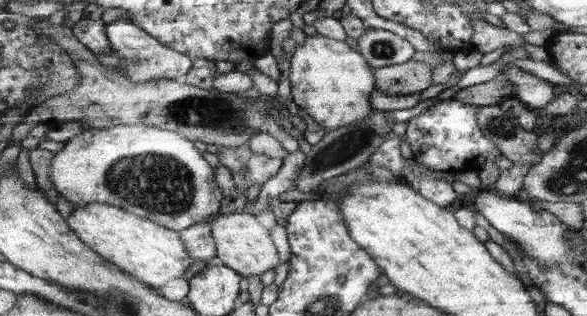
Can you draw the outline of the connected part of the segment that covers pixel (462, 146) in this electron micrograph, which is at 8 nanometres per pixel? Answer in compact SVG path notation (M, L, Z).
M453 97L445 99L408 120L401 142L409 144L412 158L427 169L451 173L475 170L503 156L497 144L480 128L478 114L479 107L475 104Z

